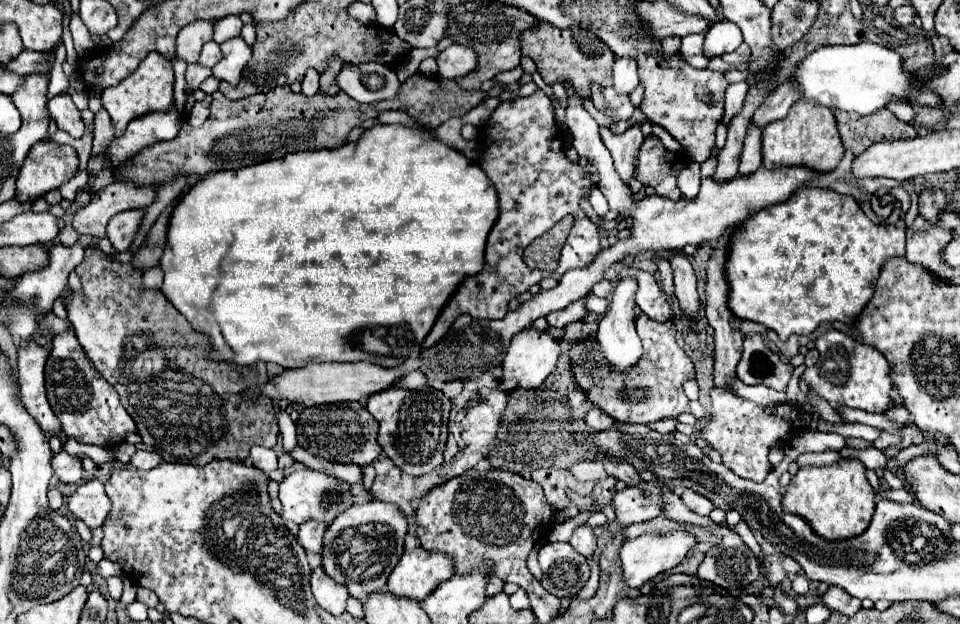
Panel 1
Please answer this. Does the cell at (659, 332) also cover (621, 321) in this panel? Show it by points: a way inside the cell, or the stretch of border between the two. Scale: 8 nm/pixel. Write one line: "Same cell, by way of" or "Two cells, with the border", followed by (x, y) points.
Two cells, with the border (635, 367), (640, 362), (640, 359), (643, 355), (643, 345), (640, 336), (638, 335), (637, 330), (635, 328), (635, 320), (637, 319), (637, 317)

